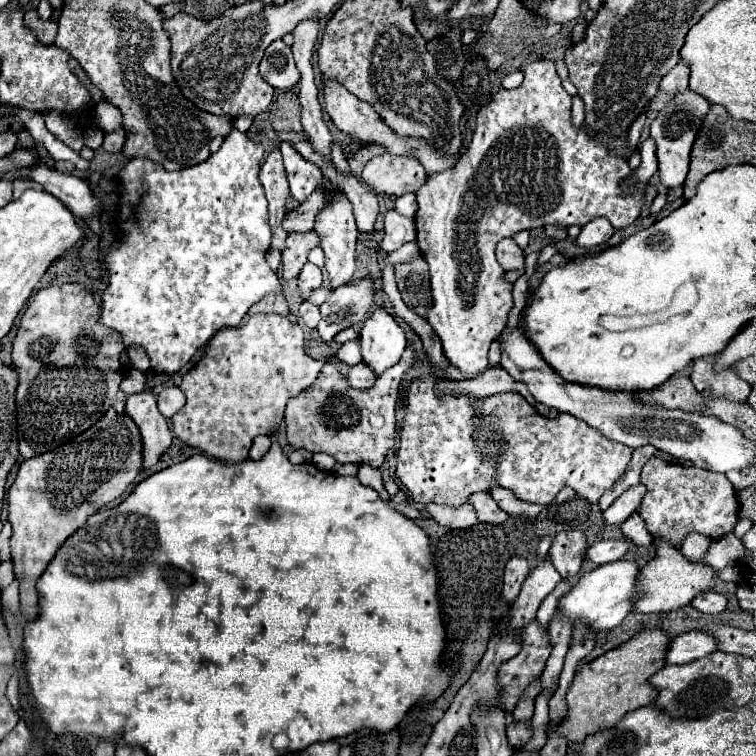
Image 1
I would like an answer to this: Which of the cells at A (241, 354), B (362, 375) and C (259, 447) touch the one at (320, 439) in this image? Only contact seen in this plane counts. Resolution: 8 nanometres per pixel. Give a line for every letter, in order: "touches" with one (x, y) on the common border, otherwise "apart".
A: touches (313, 383)
B: touches (360, 388)
C: apart

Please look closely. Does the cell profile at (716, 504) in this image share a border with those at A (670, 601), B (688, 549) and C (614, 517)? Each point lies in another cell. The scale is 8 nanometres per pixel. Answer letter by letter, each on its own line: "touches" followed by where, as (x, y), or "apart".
A: touches (667, 542)
B: touches (694, 532)
C: touches (643, 495)

